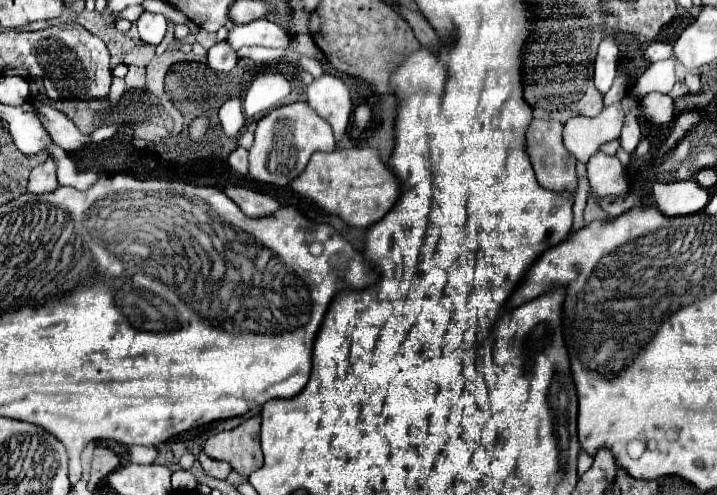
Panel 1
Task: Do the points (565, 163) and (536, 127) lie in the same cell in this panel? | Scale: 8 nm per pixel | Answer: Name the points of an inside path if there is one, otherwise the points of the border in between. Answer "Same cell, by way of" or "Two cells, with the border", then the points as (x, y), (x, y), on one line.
Same cell, by way of (547, 148)

